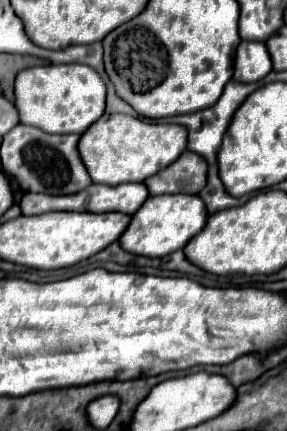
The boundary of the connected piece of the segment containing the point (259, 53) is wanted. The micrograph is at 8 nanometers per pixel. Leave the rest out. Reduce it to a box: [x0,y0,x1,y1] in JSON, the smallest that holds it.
[233,41,271,83]

